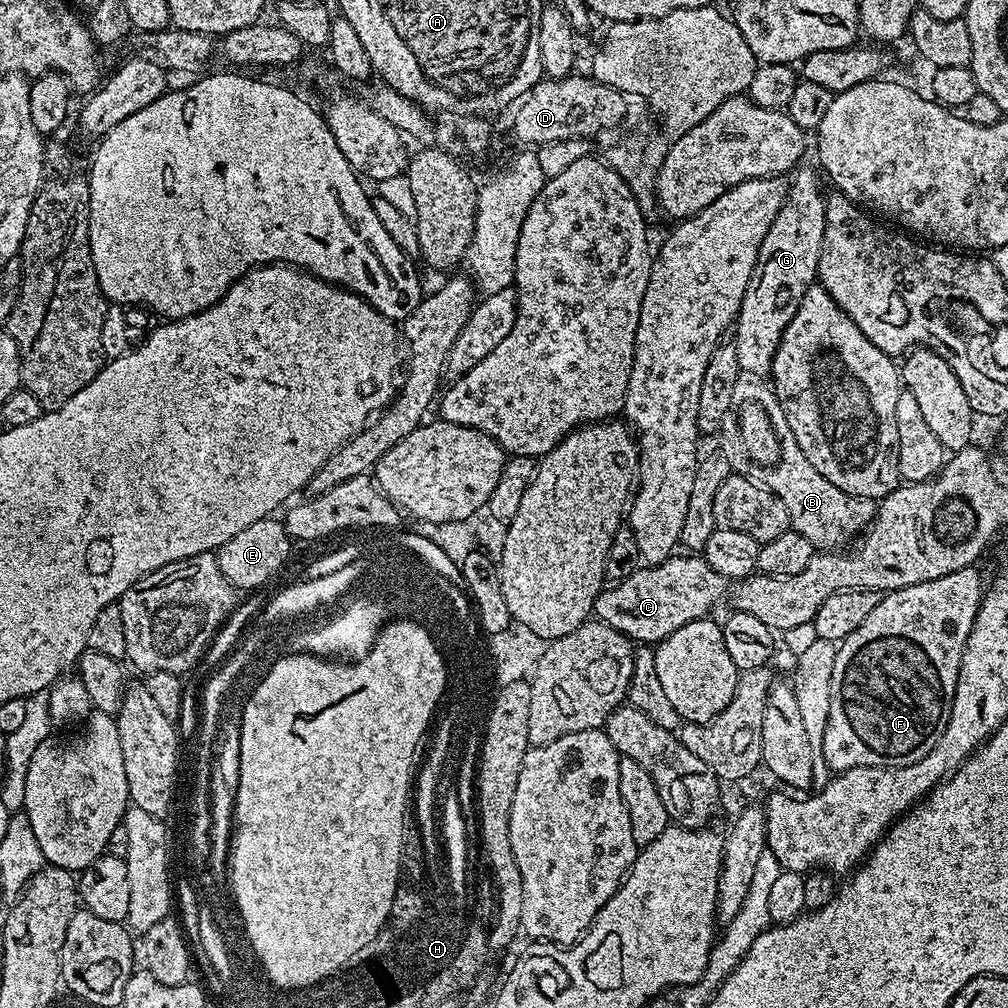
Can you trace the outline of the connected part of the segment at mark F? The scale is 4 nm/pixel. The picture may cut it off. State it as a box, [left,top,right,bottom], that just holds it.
[822,566,986,773]

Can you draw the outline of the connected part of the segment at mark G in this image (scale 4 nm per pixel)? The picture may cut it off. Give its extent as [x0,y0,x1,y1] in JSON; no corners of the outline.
[734,167,826,378]

